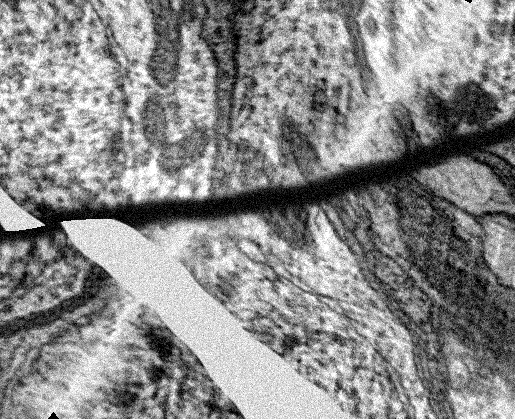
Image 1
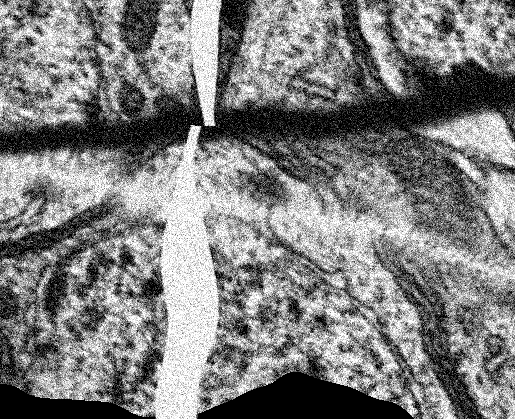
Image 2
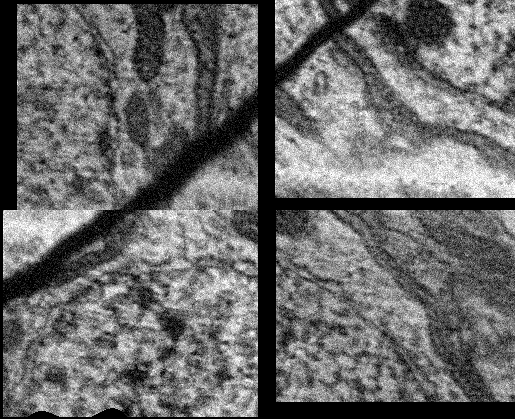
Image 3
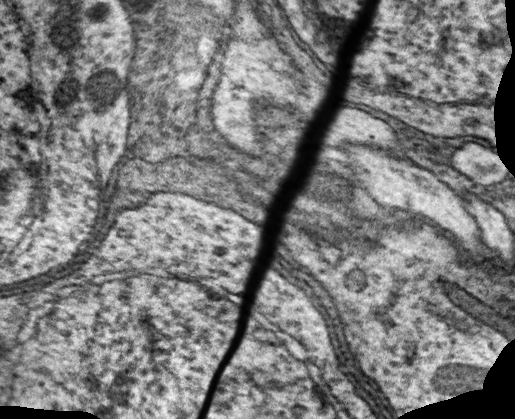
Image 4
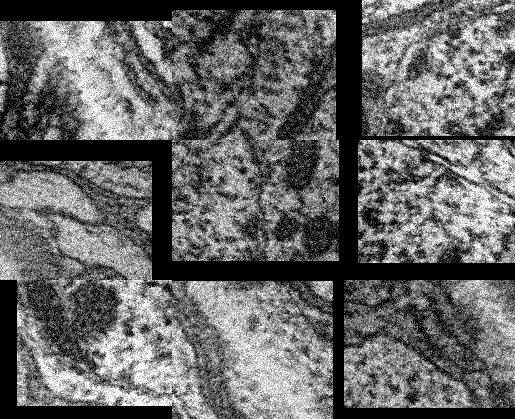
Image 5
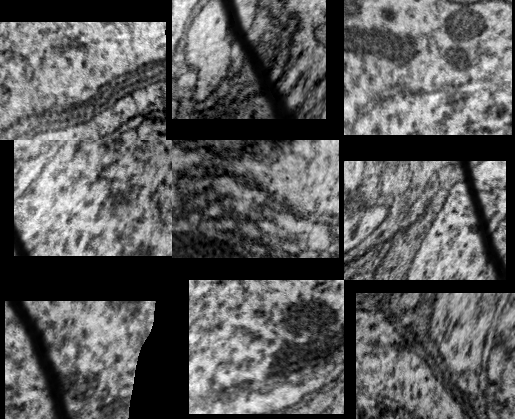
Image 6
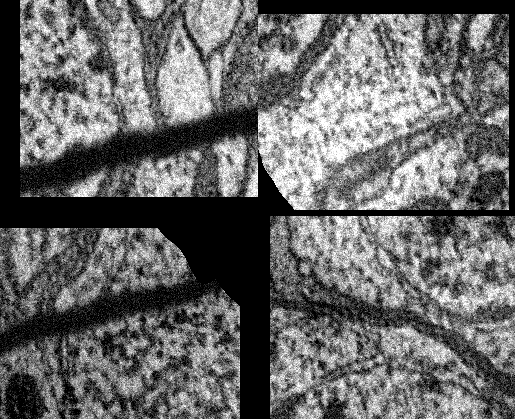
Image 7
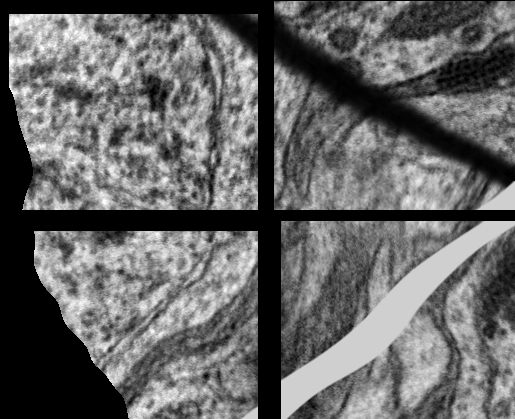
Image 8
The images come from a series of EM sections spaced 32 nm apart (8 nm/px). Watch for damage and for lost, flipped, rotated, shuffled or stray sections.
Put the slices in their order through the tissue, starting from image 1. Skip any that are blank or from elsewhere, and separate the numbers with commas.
1, 3, 7, 2, 8, 5, 6, 4

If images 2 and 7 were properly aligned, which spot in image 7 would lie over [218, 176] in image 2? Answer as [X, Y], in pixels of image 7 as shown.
[327, 233]

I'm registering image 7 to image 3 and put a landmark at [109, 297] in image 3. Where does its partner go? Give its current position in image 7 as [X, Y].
[447, 296]

